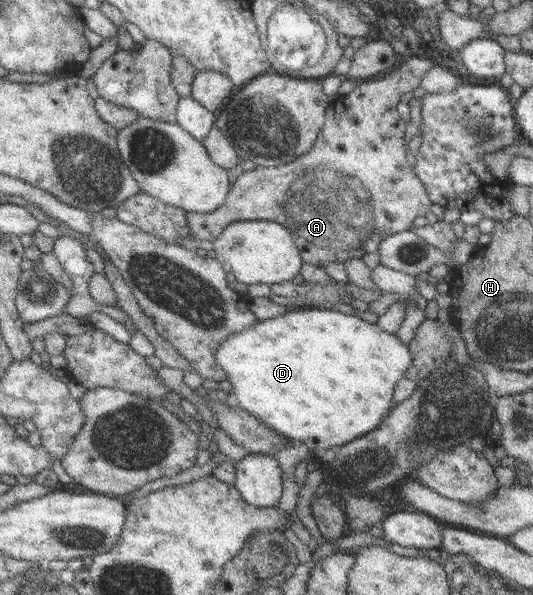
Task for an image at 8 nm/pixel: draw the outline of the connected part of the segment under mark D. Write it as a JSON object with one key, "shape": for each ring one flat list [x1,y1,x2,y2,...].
{"shape":[[323,307,285,311,284,314,273,318,258,320,245,329,224,338,216,347,213,357,215,363,225,372,225,380,231,384,230,391,234,396,233,403,238,408,244,409,253,418,260,420,268,429,275,431,282,437,289,438,292,442,304,444,311,452,315,453,323,452,326,449,337,449,365,435,370,430,374,430,382,422,382,418,389,413,386,410,390,405,392,406,390,396,392,396,394,385,403,377,404,370,411,361,407,345,400,342,395,334,388,333,380,329,376,323,368,323,354,314,348,315]]}

